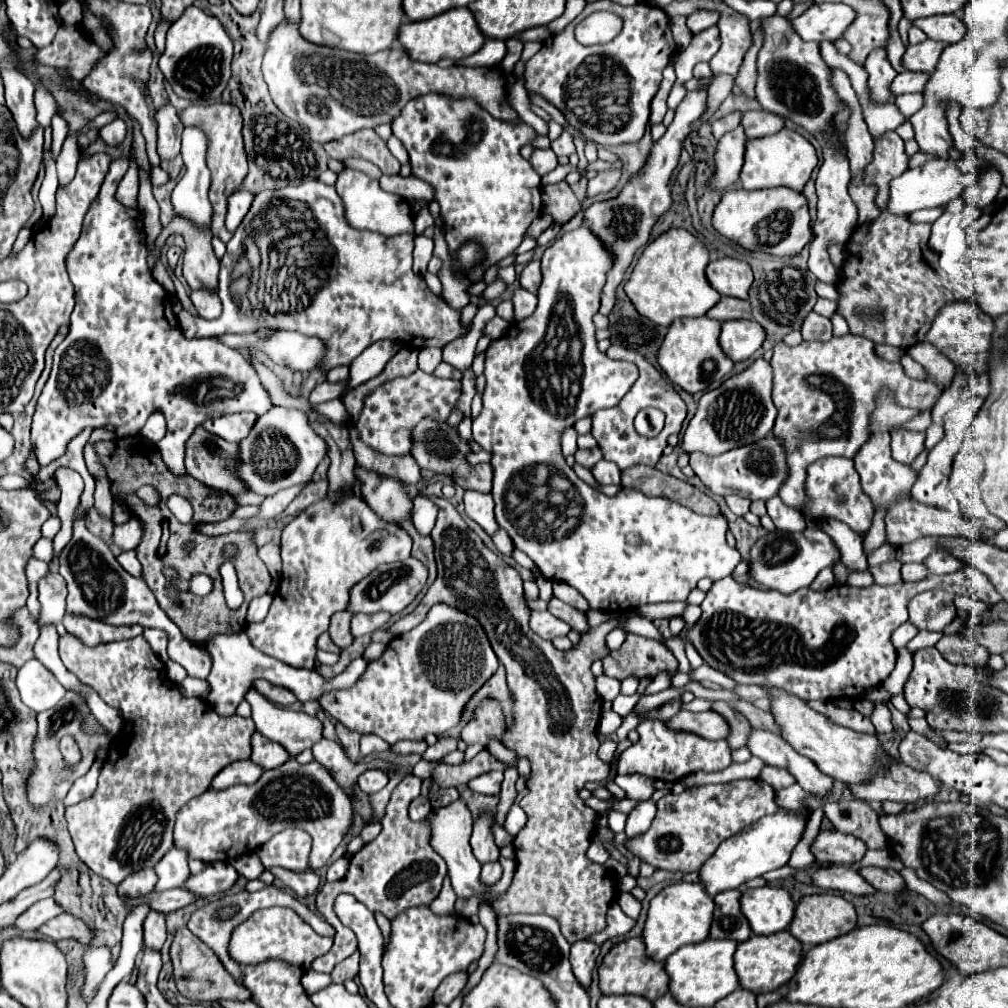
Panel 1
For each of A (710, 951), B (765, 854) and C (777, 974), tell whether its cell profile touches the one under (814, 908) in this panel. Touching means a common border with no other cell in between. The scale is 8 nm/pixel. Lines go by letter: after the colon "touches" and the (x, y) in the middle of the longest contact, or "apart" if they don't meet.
A: apart
B: apart
C: touches (796, 938)

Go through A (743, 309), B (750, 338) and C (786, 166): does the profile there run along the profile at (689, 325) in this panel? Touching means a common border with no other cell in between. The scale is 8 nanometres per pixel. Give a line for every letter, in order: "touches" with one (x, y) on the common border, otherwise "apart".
A: touches (713, 318)
B: touches (720, 345)
C: apart

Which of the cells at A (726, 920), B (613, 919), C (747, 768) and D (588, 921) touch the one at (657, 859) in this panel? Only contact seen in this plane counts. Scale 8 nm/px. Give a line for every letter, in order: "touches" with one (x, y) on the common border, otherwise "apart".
A: apart
B: apart
C: touches (722, 782)
D: apart

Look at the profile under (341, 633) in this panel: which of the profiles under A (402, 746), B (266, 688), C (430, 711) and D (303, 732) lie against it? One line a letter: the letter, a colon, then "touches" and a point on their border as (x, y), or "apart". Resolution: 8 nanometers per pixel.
A: apart
B: apart
C: apart
D: apart

